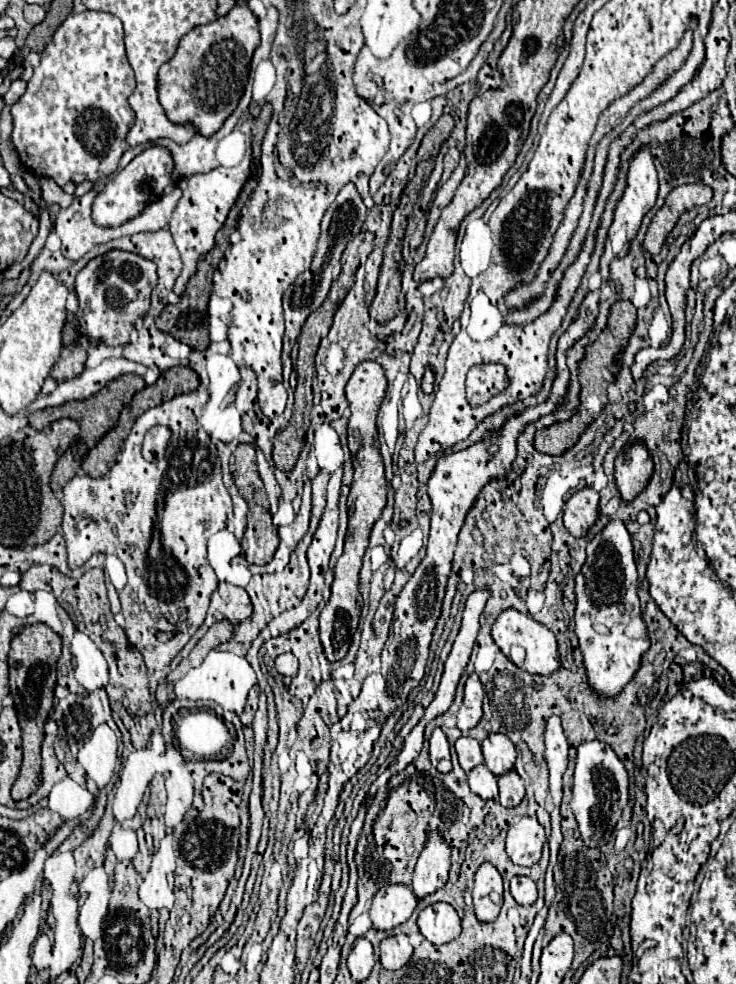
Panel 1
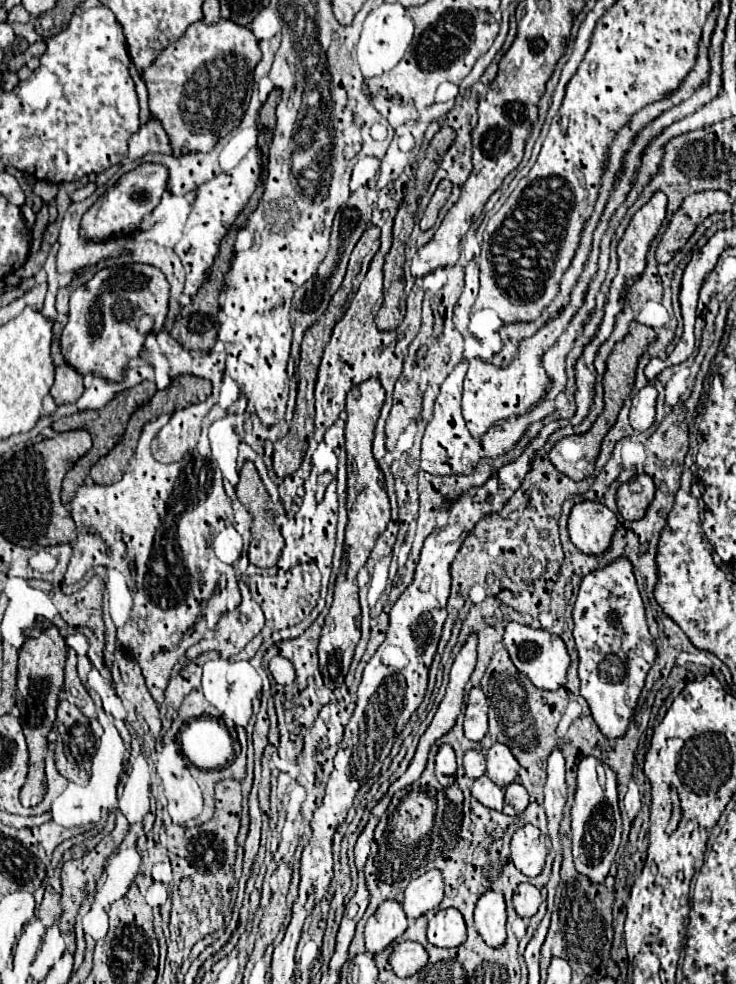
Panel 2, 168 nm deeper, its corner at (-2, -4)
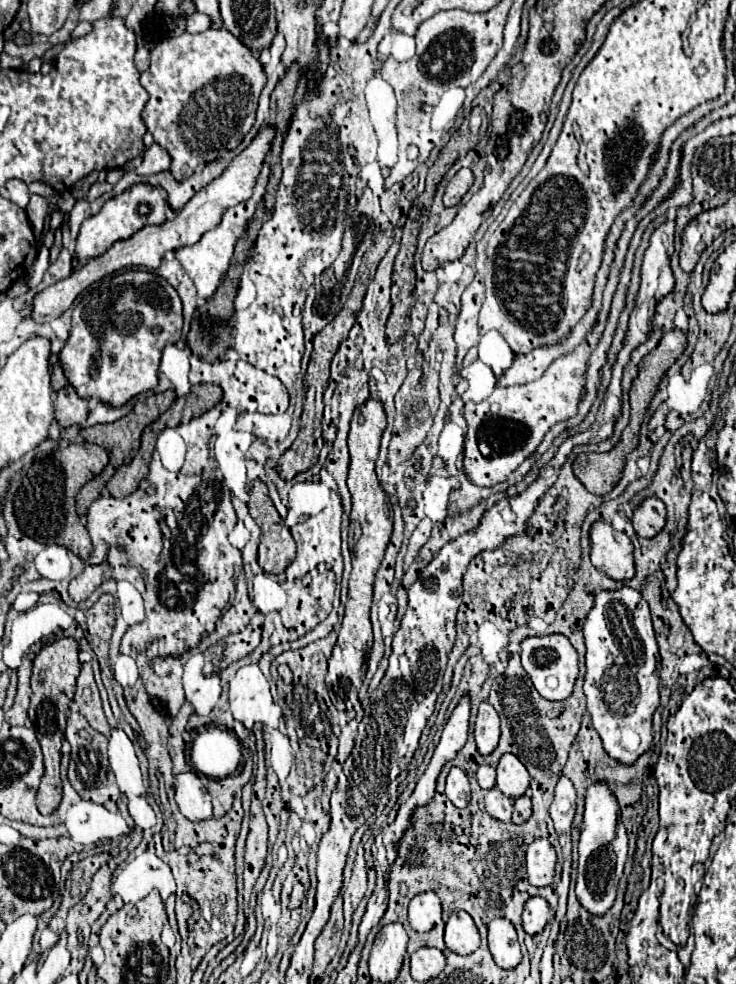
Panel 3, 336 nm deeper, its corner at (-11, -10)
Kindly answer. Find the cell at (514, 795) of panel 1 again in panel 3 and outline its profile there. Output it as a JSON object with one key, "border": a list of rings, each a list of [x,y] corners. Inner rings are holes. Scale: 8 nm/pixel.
{"border":[[[520,796],[514,802],[514,814],[512,814],[512,822],[514,824],[522,824],[532,816],[532,800],[528,796]]]}

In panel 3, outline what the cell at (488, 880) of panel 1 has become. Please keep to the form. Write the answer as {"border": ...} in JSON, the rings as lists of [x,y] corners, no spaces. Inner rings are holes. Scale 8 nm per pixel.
{"border":[[[494,918],[488,924],[488,946],[500,968],[514,968],[522,960],[516,928],[508,918]]]}

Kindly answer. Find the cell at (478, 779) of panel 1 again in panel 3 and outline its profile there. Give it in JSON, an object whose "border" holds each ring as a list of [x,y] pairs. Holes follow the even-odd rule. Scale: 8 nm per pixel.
{"border":[[[496,786],[486,792],[484,800],[486,800],[486,812],[490,816],[494,816],[496,820],[502,820],[502,822],[510,822],[510,818],[512,818],[512,800],[506,798]]]}

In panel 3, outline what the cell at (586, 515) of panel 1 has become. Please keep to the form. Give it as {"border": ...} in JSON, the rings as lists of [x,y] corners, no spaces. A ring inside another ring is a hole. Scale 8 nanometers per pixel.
{"border":[[[598,520],[592,524],[590,560],[614,580],[630,580],[634,576],[632,542],[626,532],[616,532],[610,522]]]}

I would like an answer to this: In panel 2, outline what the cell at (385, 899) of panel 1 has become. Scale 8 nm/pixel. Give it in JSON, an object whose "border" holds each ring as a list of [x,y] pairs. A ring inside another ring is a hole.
{"border":[[[387,900],[383,902],[377,912],[367,920],[365,924],[365,948],[367,948],[367,954],[371,956],[377,956],[381,954],[389,944],[393,944],[403,932],[407,930],[407,916],[403,916],[403,908],[399,902],[393,902],[393,900]]]}

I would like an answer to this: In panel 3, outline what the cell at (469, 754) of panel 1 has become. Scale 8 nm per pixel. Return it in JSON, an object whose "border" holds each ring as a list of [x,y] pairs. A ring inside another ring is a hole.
{"border":[[[484,764],[484,766],[480,766],[480,768],[478,768],[478,772],[476,772],[476,778],[478,778],[478,784],[480,784],[480,788],[484,788],[484,790],[488,790],[488,788],[494,788],[494,784],[496,784],[496,770],[494,770],[492,766]]]}

